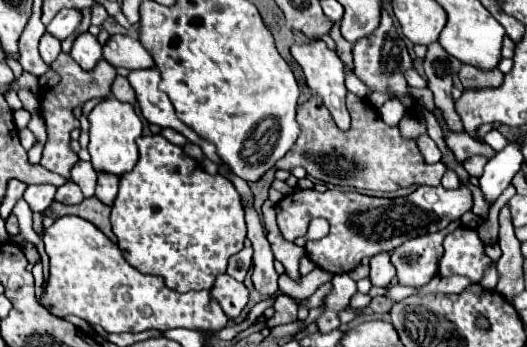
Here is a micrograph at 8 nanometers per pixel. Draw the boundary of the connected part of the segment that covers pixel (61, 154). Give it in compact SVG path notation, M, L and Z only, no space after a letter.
M61 53L53 61L51 67L61 75L61 83L55 89L43 91L43 97L41 97L41 115L47 123L47 143L45 143L45 149L43 149L41 165L47 167L49 171L55 171L55 173L63 175L65 179L69 179L69 173L71 173L73 165L77 163L77 153L71 149L69 133L73 129L81 127L79 119L73 115L73 109L77 105L93 99L93 97L107 97L111 93L111 85L117 77L117 71L105 59L101 59L93 71L83 71L79 65L75 65L73 57L67 55L67 53Z

